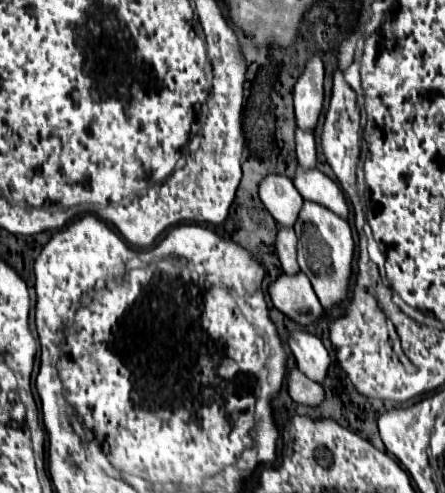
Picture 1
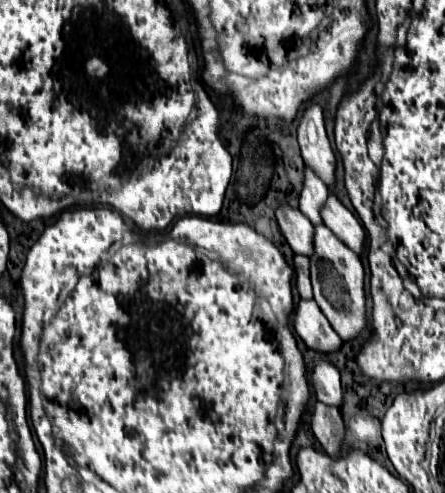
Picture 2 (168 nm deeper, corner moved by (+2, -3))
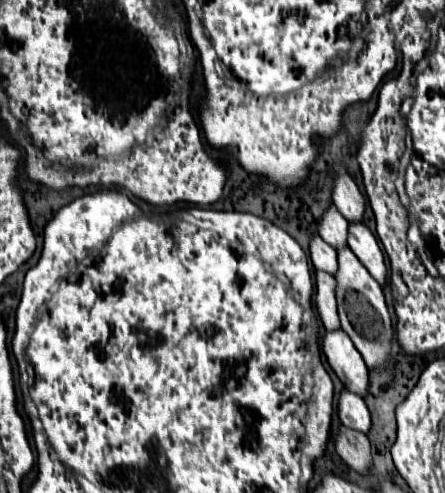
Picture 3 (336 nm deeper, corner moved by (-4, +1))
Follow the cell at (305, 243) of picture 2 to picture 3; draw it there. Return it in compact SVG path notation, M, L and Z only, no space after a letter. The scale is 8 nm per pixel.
M311 236L311 242L309 242L309 254L311 254L311 262L315 268L319 270L325 270L329 274L335 274L335 248L329 246L321 236Z

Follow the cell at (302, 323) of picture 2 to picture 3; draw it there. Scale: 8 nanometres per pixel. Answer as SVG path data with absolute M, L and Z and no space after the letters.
M325 330L321 350L343 386L359 396L367 394L367 366L343 330Z

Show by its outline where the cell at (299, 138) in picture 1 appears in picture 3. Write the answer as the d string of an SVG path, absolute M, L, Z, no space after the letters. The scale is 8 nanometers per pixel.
M329 204L319 220L317 232L327 244L331 244L333 248L341 248L341 246L347 246L347 242L345 242L347 240L347 224L349 222L335 208L335 204Z

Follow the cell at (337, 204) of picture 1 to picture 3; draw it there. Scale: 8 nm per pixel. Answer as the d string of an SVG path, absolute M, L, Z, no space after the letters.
M349 222L349 234L347 244L353 250L353 254L365 264L369 274L379 280L379 284L385 284L387 280L387 268L383 260L383 252L377 244L377 238L363 222Z

